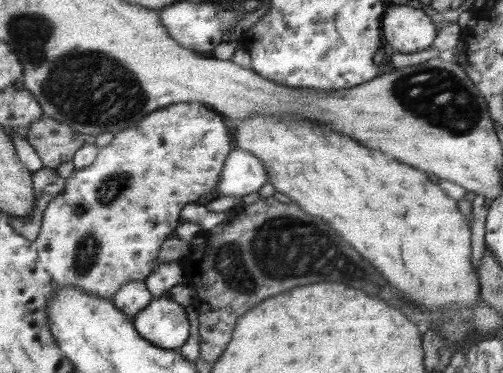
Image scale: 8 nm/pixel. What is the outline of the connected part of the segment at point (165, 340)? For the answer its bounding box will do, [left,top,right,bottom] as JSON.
[131,297,188,350]

